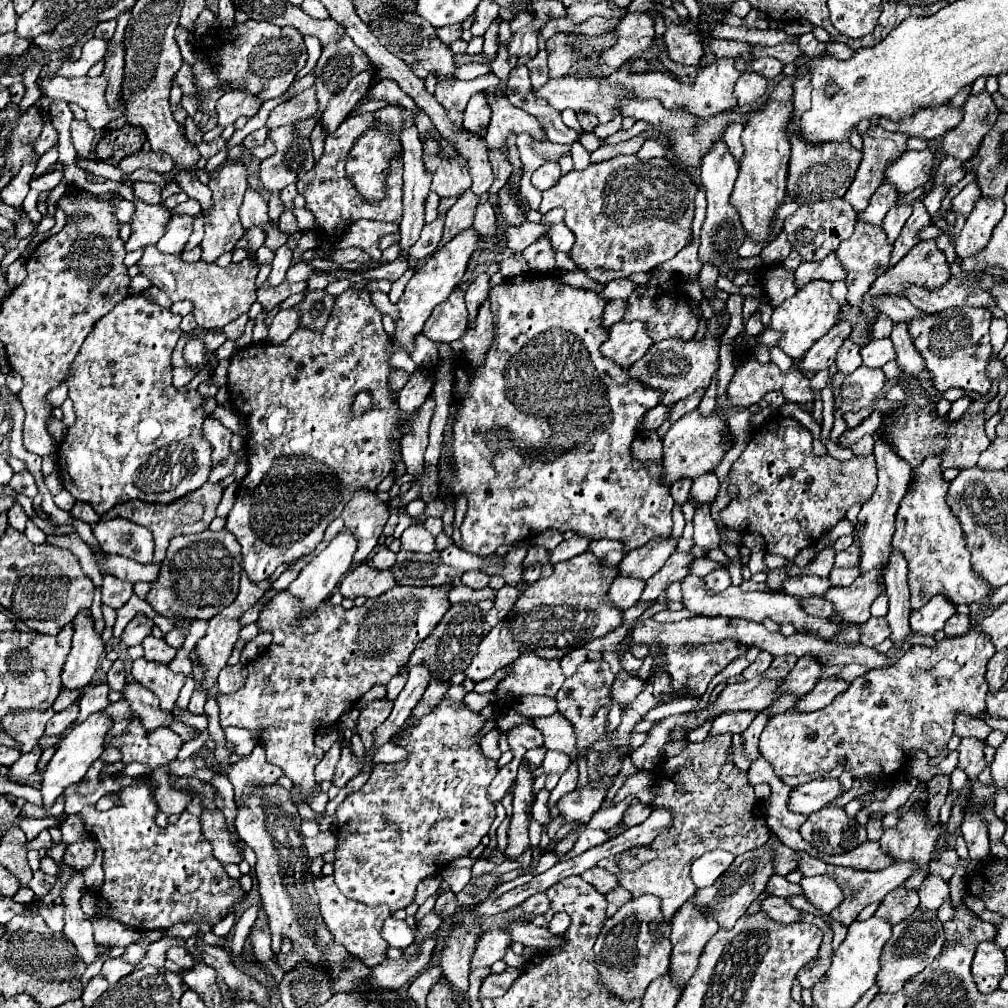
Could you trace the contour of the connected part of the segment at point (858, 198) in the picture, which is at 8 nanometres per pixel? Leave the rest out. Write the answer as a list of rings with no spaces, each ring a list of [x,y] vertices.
[[[871,126],[863,134],[863,160],[859,164],[857,176],[851,182],[845,200],[857,210],[863,212],[869,206],[869,198],[883,184],[885,166],[905,152],[905,134],[887,132],[879,126]]]

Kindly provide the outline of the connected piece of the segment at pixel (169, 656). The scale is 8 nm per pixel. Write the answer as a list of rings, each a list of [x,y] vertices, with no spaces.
[[[149,636],[145,638],[145,642],[141,644],[143,650],[145,650],[145,658],[147,660],[155,660],[155,662],[165,662],[169,664],[173,658],[175,658],[175,648],[171,648],[163,638],[155,638],[155,636]]]

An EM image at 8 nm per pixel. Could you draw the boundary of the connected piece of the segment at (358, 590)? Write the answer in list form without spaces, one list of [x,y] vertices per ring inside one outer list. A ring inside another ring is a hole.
[[[367,562],[355,566],[341,582],[339,592],[343,598],[355,600],[359,596],[363,598],[375,598],[377,594],[383,594],[395,586],[395,578],[389,570],[373,570]]]

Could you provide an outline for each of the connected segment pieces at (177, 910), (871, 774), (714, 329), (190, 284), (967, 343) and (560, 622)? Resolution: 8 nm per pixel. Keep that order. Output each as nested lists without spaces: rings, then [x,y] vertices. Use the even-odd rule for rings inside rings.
[[[149,776],[137,778],[119,794],[121,806],[98,811],[95,806],[81,810],[85,826],[103,848],[105,882],[99,888],[97,904],[101,916],[111,916],[139,932],[169,928],[189,918],[189,922],[219,922],[233,902],[243,898],[237,880],[229,878],[223,864],[213,858],[209,840],[201,834],[197,816],[183,812],[176,824],[159,828],[155,824],[157,806],[149,788]]]
[[[973,626],[969,634],[961,638],[943,638],[933,648],[911,646],[893,666],[869,670],[867,674],[855,678],[849,690],[845,690],[845,694],[837,694],[837,698],[829,706],[809,714],[797,714],[789,710],[771,718],[765,730],[761,732],[761,756],[765,756],[765,760],[773,766],[777,776],[831,772],[841,764],[841,760],[845,760],[843,768],[851,776],[863,776],[869,780],[877,780],[877,784],[881,784],[883,772],[901,772],[907,766],[907,760],[919,750],[925,750],[929,758],[947,752],[957,712],[977,718],[985,714],[985,666],[993,654],[995,648],[989,642],[989,638],[983,632],[973,630]]]
[[[725,314],[725,318],[711,318],[703,342],[681,342],[677,338],[669,338],[653,344],[641,360],[629,366],[629,370],[633,370],[633,378],[641,378],[641,382],[653,386],[653,390],[661,390],[661,394],[665,394],[665,398],[659,402],[661,406],[671,406],[695,390],[705,390],[711,384],[715,370],[719,368],[719,336],[725,332],[721,324],[727,326],[727,322],[729,314]]]
[[[155,246],[143,248],[143,258],[137,262],[141,274],[145,274],[153,286],[163,290],[173,302],[189,300],[193,302],[193,316],[203,330],[221,330],[225,324],[233,322],[237,316],[247,312],[251,304],[257,300],[255,296],[255,280],[259,272],[259,264],[253,258],[245,258],[241,262],[231,262],[227,268],[207,262],[187,264],[179,254],[163,254]]]
[[[951,308],[909,324],[911,340],[917,352],[925,358],[927,370],[935,376],[935,388],[939,392],[945,392],[947,388],[963,388],[979,394],[989,392],[989,378],[985,378],[985,364],[991,356],[989,318],[993,318],[989,310]]]
[[[526,542],[512,545],[511,550],[503,556],[505,565],[481,566],[481,570],[487,572],[489,576],[505,578],[505,582],[509,586],[519,588],[521,594],[519,594],[515,606],[511,608],[511,612],[495,628],[491,628],[491,632],[481,640],[481,650],[477,650],[477,654],[473,656],[473,662],[465,670],[465,676],[471,678],[473,682],[481,682],[481,680],[493,676],[499,668],[507,666],[509,662],[513,662],[515,658],[519,658],[523,654],[537,654],[541,658],[563,658],[565,654],[569,654],[577,648],[583,648],[587,642],[591,642],[595,638],[601,638],[601,636],[609,634],[609,630],[615,630],[617,626],[621,626],[621,610],[613,608],[609,598],[607,598],[607,590],[609,590],[613,578],[617,576],[615,568],[601,568],[599,560],[593,554],[585,552],[585,554],[573,556],[565,562],[555,564],[555,570],[549,578],[537,580],[533,586],[525,586],[521,563],[527,554],[528,546]]]

